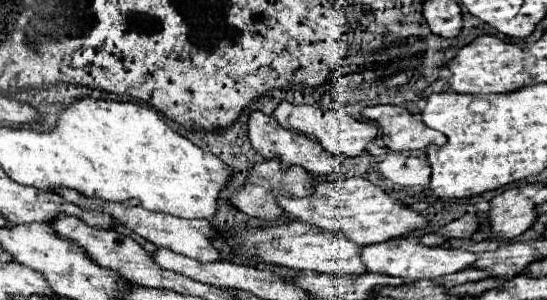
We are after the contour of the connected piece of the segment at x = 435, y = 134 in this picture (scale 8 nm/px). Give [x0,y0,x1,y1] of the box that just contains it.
[362,104,446,152]

